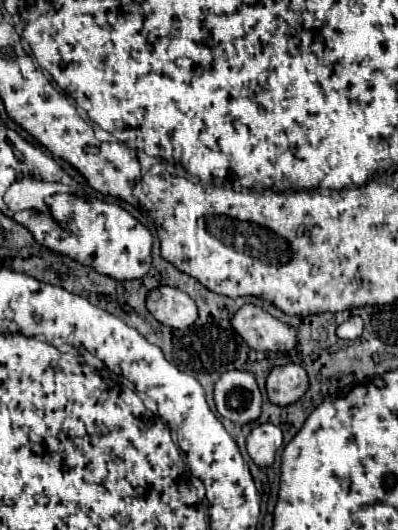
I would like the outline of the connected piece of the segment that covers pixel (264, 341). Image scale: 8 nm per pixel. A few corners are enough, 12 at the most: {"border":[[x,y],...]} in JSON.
{"border":[[244,305],[232,327],[256,351],[292,351],[296,329]]}

